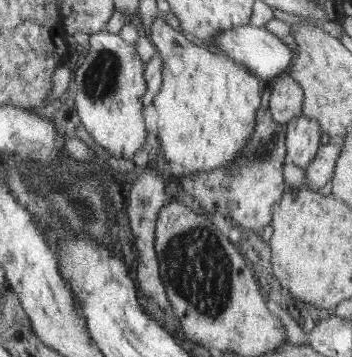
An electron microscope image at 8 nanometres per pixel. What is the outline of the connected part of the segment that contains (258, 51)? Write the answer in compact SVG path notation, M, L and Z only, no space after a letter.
M250 24L244 27L234 27L227 32L218 32L218 36L214 36L207 44L224 51L232 60L250 68L256 76L270 82L288 72L294 60L294 50L278 35L274 35L266 27L256 27Z

